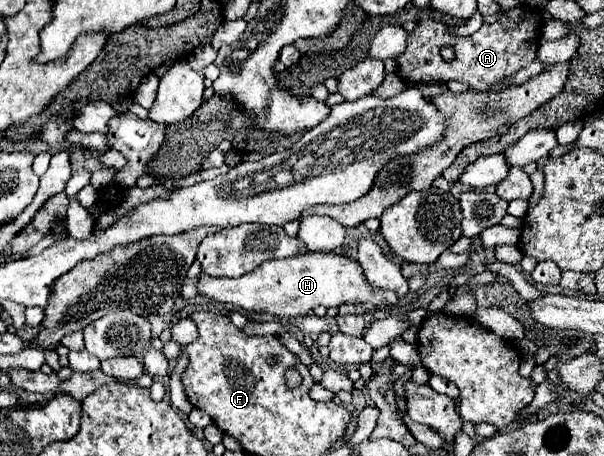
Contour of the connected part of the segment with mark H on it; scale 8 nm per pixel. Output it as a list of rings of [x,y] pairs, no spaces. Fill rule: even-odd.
[[[307,252],[283,260],[267,260],[253,272],[227,278],[227,276],[209,276],[199,274],[197,294],[213,298],[217,302],[233,304],[247,312],[267,312],[281,318],[297,318],[311,312],[315,306],[339,308],[347,302],[361,302],[373,306],[395,306],[397,296],[389,290],[377,290],[371,286],[363,274],[359,262],[349,256],[339,256],[335,252]]]

